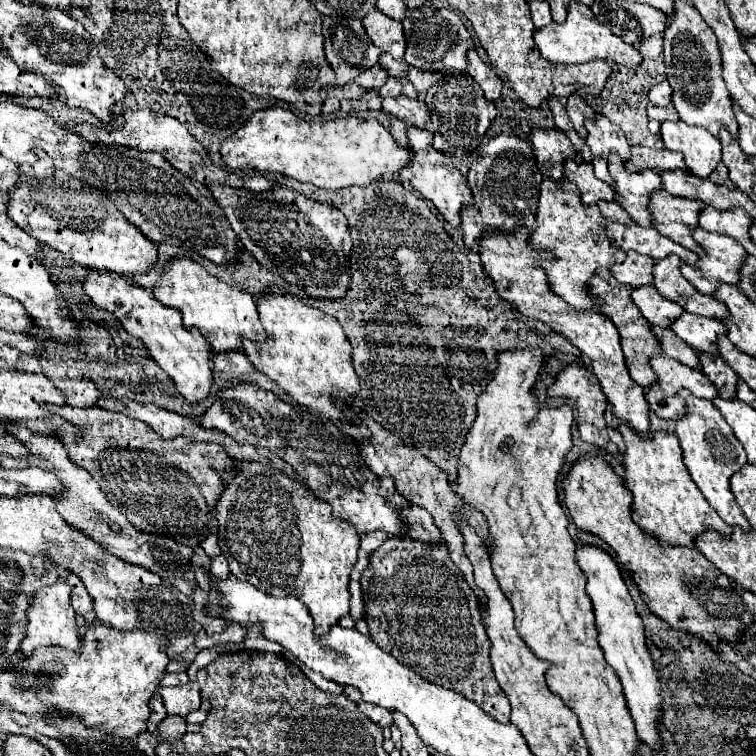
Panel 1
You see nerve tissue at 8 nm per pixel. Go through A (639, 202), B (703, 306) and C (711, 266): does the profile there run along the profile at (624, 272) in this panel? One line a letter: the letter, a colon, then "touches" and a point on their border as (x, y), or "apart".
A: apart
B: touches (652, 272)
C: apart

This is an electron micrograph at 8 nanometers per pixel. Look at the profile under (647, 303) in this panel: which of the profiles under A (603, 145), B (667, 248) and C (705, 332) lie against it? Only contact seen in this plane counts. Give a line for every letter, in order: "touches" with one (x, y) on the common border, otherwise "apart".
A: apart
B: apart
C: touches (675, 319)

